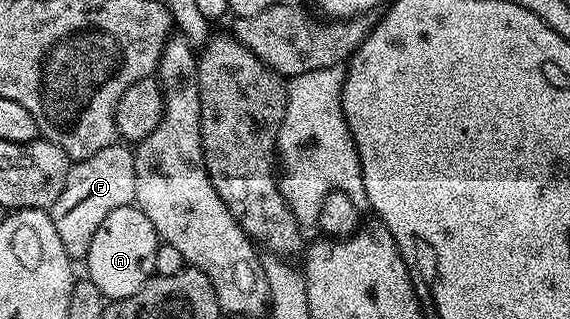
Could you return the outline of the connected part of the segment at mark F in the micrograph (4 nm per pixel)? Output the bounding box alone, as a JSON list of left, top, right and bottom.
[49,145,135,261]

